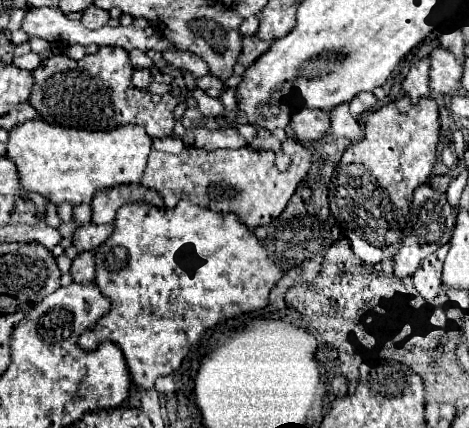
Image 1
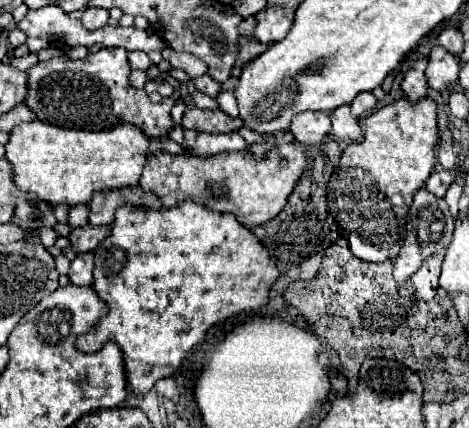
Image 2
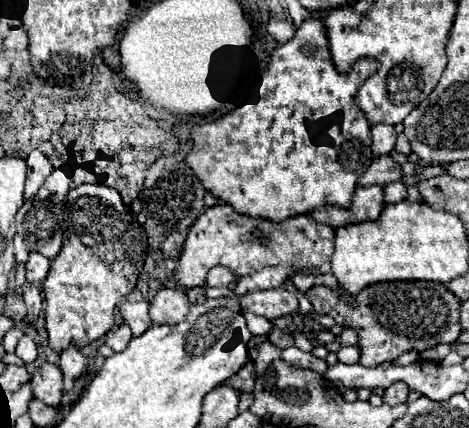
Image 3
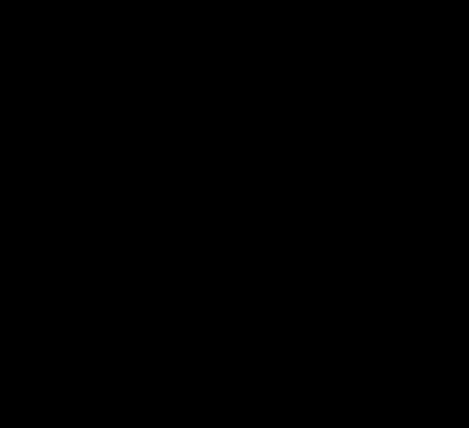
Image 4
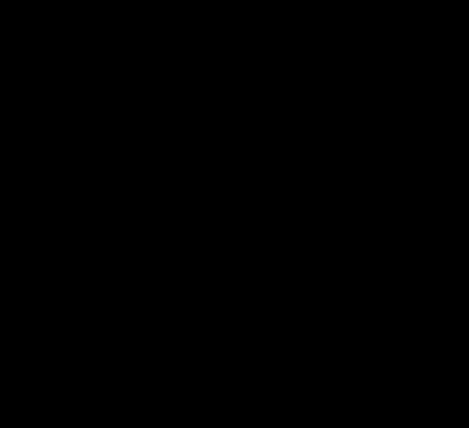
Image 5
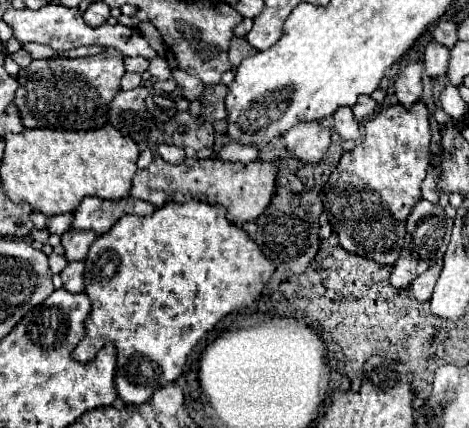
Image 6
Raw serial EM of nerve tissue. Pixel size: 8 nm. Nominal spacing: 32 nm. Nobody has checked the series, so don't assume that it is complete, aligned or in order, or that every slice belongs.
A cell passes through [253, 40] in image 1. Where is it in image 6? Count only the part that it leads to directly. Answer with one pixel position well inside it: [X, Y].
[240, 49]

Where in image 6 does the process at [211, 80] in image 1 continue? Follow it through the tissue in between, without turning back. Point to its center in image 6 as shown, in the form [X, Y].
[193, 88]

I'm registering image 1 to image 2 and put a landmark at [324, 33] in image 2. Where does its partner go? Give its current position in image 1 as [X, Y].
[324, 33]

